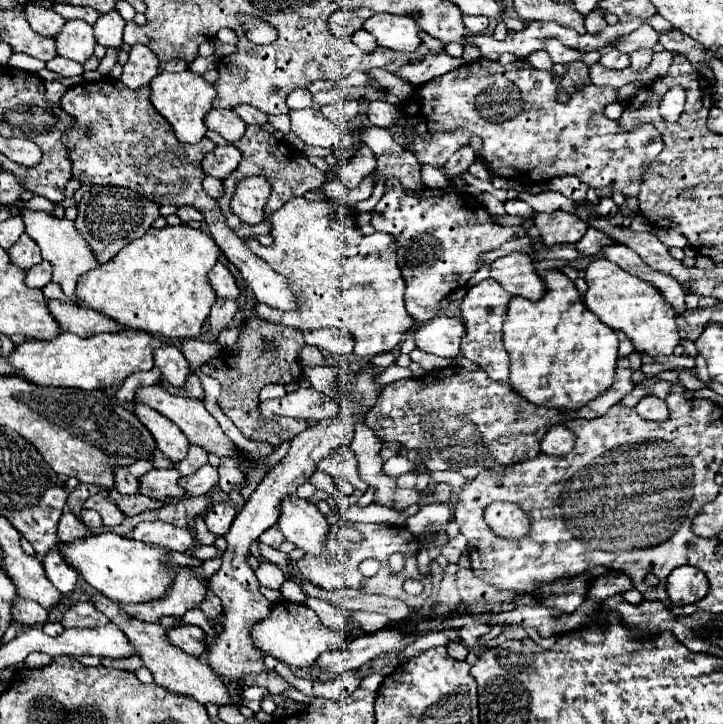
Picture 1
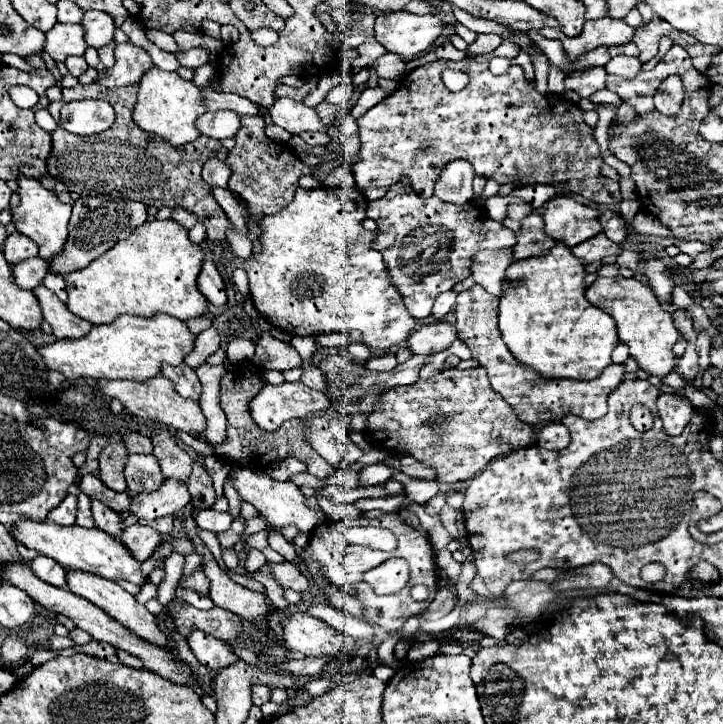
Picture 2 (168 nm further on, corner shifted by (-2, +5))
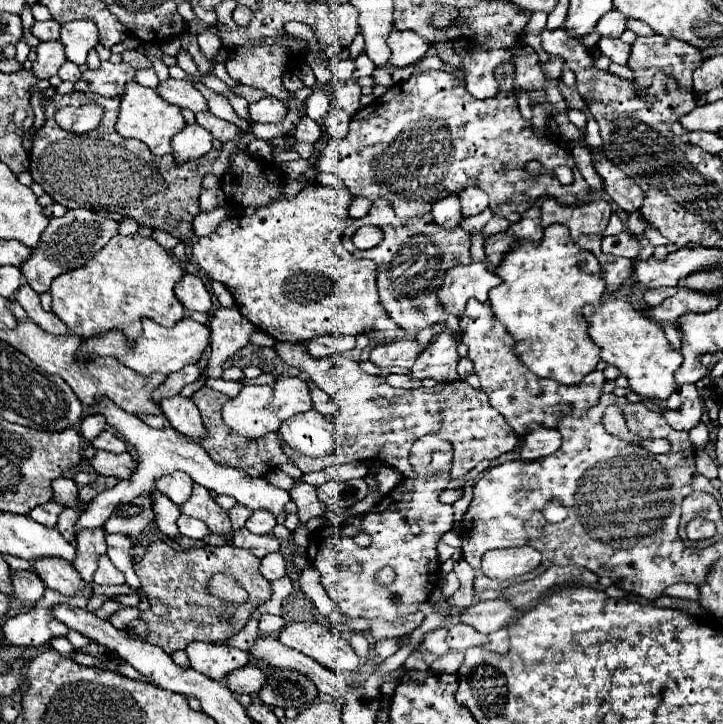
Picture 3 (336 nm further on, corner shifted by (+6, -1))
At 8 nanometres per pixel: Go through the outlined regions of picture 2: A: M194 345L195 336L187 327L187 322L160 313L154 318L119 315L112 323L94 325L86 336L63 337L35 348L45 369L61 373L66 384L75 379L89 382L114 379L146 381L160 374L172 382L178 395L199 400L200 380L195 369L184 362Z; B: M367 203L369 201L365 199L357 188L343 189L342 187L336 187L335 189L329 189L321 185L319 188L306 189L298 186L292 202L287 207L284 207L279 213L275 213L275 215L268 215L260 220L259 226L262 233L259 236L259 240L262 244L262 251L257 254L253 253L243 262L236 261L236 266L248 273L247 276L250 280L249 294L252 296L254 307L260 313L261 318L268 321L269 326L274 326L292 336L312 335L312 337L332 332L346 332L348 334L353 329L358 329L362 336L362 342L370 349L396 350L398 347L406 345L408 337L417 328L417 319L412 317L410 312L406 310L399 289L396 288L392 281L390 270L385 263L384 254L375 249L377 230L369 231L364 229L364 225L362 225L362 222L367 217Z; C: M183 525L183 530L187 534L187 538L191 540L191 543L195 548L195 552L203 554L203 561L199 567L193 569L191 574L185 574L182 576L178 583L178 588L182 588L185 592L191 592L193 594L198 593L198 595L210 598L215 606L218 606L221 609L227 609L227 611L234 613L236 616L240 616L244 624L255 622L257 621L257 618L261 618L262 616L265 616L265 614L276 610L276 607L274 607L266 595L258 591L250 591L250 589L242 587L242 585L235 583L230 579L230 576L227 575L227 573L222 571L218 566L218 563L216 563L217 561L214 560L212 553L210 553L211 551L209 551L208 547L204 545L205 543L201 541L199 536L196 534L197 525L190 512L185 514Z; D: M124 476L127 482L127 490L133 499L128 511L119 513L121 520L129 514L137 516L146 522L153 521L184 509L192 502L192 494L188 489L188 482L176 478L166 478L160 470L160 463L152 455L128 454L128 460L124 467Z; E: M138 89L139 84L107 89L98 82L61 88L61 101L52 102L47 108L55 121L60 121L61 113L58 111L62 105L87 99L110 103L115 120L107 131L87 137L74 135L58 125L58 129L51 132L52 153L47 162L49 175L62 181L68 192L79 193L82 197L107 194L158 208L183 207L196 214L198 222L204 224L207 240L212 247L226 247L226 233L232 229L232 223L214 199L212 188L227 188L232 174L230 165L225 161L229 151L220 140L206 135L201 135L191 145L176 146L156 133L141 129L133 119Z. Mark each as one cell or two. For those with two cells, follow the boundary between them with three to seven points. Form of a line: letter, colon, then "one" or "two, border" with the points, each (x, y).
A: two, border (183, 362), (179, 364), (165, 362), (160, 367), (160, 373)
B: one
C: two, border (201, 563), (210, 582), (210, 597)
D: two, border (166, 478), (152, 492), (131, 494)
E: two, border (224, 160), (217, 156), (211, 156), (201, 167), (201, 178), (212, 186)

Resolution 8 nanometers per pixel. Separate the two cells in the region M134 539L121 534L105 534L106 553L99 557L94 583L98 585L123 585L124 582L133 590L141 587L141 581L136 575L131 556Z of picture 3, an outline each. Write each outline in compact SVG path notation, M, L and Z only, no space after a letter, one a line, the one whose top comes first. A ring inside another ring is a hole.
M105 534L105 546L107 555L112 561L113 567L124 574L125 582L133 590L141 587L141 581L136 575L133 558L131 556L134 539L127 538L121 534Z
M107 555L99 557L97 562L96 572L93 575L94 583L98 585L123 585L125 582L124 574L121 574L121 571L117 571L116 567L113 567L112 561L110 561Z

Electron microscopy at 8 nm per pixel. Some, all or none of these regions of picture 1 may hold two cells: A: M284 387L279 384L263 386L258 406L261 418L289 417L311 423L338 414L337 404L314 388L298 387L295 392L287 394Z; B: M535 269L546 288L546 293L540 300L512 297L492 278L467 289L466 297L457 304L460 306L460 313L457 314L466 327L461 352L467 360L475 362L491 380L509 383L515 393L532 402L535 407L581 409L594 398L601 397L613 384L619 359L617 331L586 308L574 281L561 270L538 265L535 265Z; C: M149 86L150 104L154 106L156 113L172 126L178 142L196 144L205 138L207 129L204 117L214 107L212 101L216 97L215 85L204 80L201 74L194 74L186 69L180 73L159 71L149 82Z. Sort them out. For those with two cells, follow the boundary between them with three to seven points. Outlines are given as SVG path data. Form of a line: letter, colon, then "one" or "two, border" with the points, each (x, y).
A: two, border (286, 394), (272, 398), (259, 401)
B: two, border (513, 297), (506, 304), (506, 313), (501, 327), (501, 342), (509, 358), (509, 382)
C: one

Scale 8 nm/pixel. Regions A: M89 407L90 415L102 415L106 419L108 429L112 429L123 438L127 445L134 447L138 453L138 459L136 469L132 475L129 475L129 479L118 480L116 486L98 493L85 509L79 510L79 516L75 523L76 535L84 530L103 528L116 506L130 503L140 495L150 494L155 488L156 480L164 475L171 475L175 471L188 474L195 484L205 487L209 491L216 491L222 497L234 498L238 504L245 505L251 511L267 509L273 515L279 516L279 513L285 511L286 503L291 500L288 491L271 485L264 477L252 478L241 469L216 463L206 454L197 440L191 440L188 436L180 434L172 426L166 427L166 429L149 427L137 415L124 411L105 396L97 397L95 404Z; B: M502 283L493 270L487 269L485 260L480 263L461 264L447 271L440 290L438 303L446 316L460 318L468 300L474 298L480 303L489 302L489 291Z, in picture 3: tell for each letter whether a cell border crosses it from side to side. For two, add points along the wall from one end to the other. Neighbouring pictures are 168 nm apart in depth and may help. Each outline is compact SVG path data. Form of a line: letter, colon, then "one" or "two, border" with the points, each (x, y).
A: one
B: one

